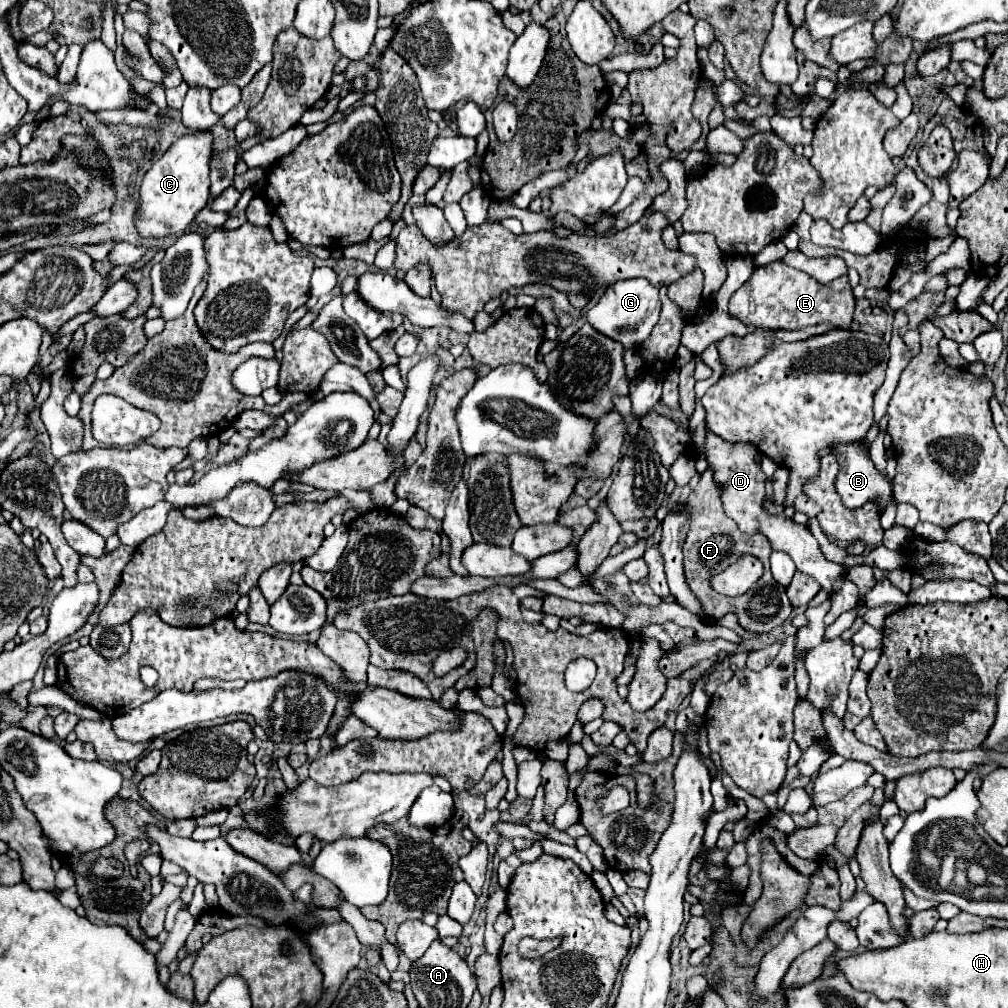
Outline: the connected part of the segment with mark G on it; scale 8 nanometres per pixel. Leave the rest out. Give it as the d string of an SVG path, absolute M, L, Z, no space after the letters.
M634 278L634 280L622 280L622 282L610 284L604 290L604 294L596 300L596 304L586 308L584 316L588 324L594 326L594 330L598 330L600 334L614 338L626 348L636 348L650 336L654 324L658 322L660 306L662 304L658 298L658 288L654 288L644 278Z

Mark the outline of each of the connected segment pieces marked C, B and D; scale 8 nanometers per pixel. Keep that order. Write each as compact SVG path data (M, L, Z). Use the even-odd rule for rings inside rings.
M194 132L182 136L170 150L144 174L140 184L140 196L136 206L134 224L138 236L142 238L166 238L172 234L182 234L194 222L196 214L206 208L210 198L210 154L212 154L212 134Z
M864 440L852 442L850 446L832 446L832 454L836 456L836 462L840 466L838 478L834 480L834 488L838 488L838 494L848 508L858 508L858 506L864 506L866 502L874 502L874 506L878 506L878 512L884 512L892 504L894 492L892 492L890 478L888 478L888 474L880 472L874 466Z
M706 432L706 444L704 444L702 450L704 450L708 466L714 472L714 482L720 488L722 508L724 508L726 516L730 516L744 534L756 534L756 532L764 534L770 540L772 550L786 552L794 560L794 564L796 564L796 568L800 572L816 578L820 582L820 586L830 592L832 582L842 578L846 572L842 570L840 564L828 562L824 558L824 554L820 552L818 540L812 536L808 526L798 524L792 518L786 518L784 514L770 514L770 512L764 510L766 476L764 476L762 468L760 468L760 464L756 462L758 450L754 446L750 446L750 444L744 444L744 442L738 442L738 444L726 442L726 440L722 440L720 436L716 436L712 432Z

